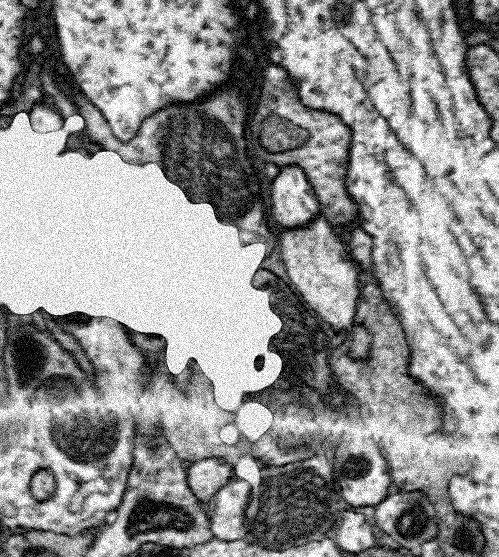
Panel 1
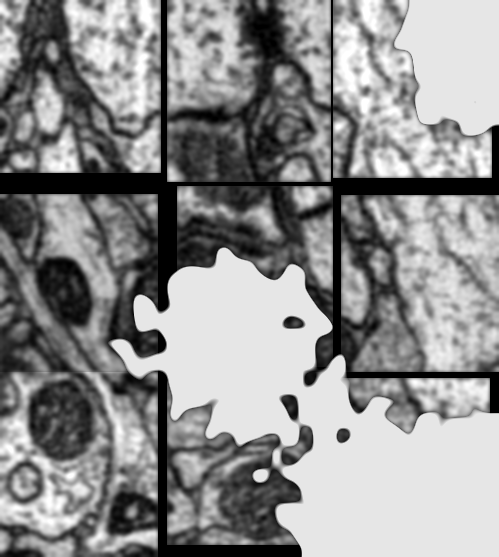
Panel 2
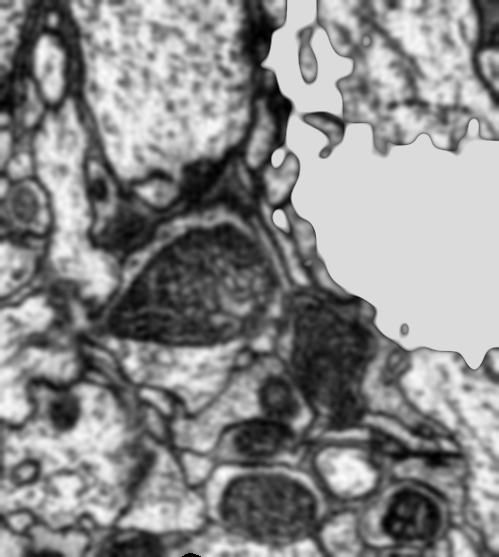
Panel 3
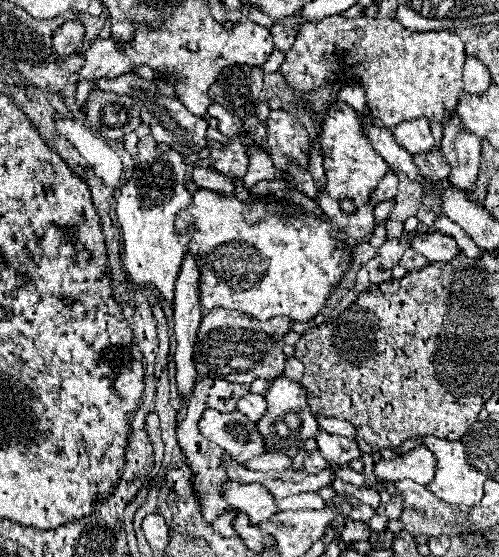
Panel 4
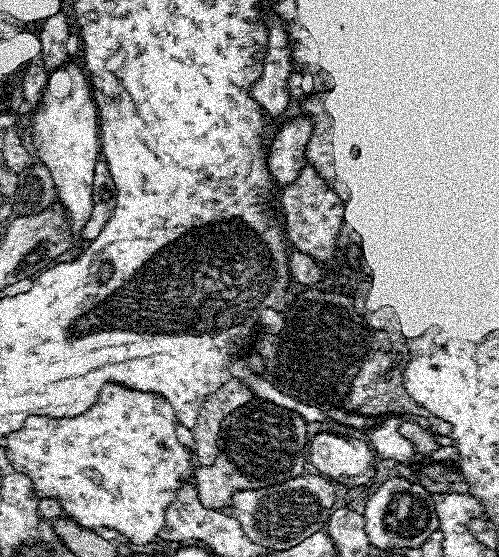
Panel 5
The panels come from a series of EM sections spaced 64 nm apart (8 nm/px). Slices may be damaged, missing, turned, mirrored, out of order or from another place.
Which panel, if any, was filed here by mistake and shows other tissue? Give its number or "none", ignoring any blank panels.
4

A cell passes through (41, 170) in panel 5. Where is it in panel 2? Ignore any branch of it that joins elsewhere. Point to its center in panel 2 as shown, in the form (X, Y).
(21, 217)

